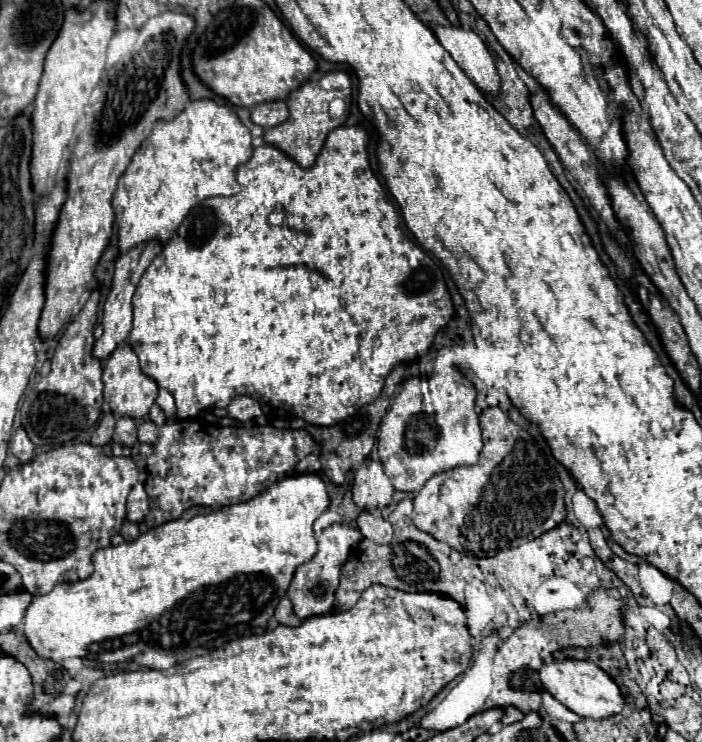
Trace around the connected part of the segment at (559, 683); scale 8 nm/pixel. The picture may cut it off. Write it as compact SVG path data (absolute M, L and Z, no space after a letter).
M553 659L543 663L537 669L537 681L541 685L541 691L549 693L557 703L561 703L567 711L575 713L577 717L585 719L607 719L613 713L621 713L625 707L625 701L619 693L619 687L591 661L579 661L579 659Z

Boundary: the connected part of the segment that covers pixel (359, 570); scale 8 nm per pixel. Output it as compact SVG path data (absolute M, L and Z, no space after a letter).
M401 499L395 505L395 509L389 513L389 521L395 531L389 545L371 545L369 541L357 543L357 547L355 547L357 551L351 553L351 557L341 567L341 583L333 593L339 609L341 609L341 605L343 607L355 605L359 595L369 585L375 585L375 583L387 585L393 589L403 589L403 591L429 591L435 595L451 597L451 599L459 601L461 605L465 603L465 597L463 597L465 583L459 581L459 577L455 575L453 563L451 563L449 555L445 553L447 545L433 539L431 535L419 531L411 523L411 513L413 513L413 503L409 499Z

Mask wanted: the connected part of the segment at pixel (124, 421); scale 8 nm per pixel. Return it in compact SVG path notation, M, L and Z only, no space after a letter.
M117 417L115 419L115 429L113 429L113 441L125 447L131 447L137 437L135 437L135 423L129 417Z

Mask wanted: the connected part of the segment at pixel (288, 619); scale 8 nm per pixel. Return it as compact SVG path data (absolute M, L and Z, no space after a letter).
M283 597L283 599L279 601L279 605L277 605L275 613L273 613L273 619L275 619L277 623L281 623L281 625L299 625L299 623L301 623L301 621L293 615L293 611L291 611L289 597Z

